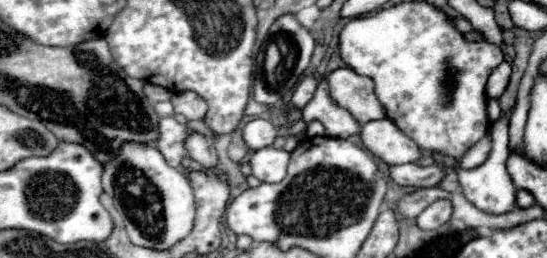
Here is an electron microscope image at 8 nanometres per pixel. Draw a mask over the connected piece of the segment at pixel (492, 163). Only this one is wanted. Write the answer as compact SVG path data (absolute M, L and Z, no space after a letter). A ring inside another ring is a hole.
M504 115L498 121L492 123L492 151L490 151L488 159L482 165L478 165L474 169L461 169L453 159L439 152L434 152L432 157L435 161L457 170L458 181L460 181L460 185L464 189L466 199L470 203L474 203L478 209L482 209L486 213L500 215L500 213L508 213L508 211L512 211L516 207L516 187L510 181L510 175L506 171L506 159L510 157L510 153L508 153L508 119Z

